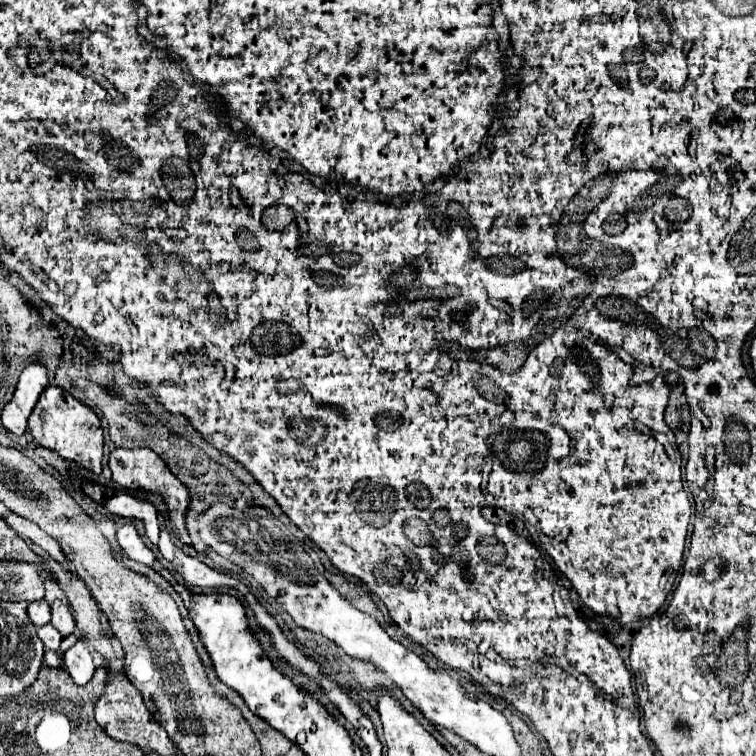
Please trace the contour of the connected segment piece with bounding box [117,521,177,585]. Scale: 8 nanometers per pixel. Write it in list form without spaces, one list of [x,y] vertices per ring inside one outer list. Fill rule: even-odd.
[[[129,521],[123,523],[123,525],[119,527],[119,531],[117,531],[117,539],[119,539],[121,549],[123,549],[129,557],[133,557],[133,560],[147,566],[153,565],[157,571],[161,569],[161,575],[169,577],[169,581],[171,581],[173,585],[177,585],[177,581],[173,579],[173,575],[171,575],[167,569],[163,569],[159,561],[156,561],[156,556],[151,549],[145,545],[143,539],[141,539],[141,535],[139,535],[139,531],[137,531],[137,527],[135,527],[133,523],[129,523]]]

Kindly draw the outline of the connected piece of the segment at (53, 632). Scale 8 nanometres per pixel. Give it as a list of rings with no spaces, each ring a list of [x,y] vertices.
[[[51,623],[39,627],[39,629],[37,629],[37,635],[41,637],[41,641],[45,643],[47,649],[53,649],[53,651],[55,651],[55,649],[61,645],[61,633],[59,633]]]

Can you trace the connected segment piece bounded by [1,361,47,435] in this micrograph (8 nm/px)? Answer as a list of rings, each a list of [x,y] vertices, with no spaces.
[[[39,361],[31,363],[25,367],[25,371],[19,377],[17,389],[13,399],[5,405],[1,419],[3,425],[15,433],[15,435],[23,435],[27,429],[27,417],[31,415],[41,391],[47,385],[47,367]]]

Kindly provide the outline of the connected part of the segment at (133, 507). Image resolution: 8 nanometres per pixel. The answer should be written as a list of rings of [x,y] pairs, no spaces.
[[[117,493],[105,499],[105,507],[113,515],[121,515],[127,519],[141,519],[145,523],[145,533],[151,543],[157,545],[159,539],[159,523],[157,523],[157,509],[145,497],[133,497],[127,493]]]

